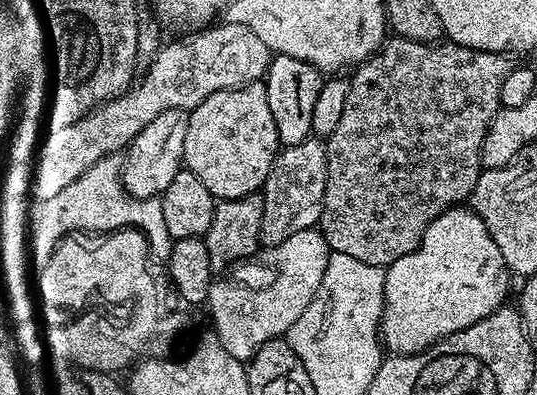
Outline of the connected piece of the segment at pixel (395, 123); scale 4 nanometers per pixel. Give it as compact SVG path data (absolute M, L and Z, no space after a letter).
M406 37L389 38L368 61L357 66L350 79L348 100L344 103L344 112L337 123L336 131L328 138L326 154L328 155L328 179L326 180L326 207L324 220L320 228L326 234L331 250L335 253L352 255L352 259L360 259L364 263L388 267L396 263L404 255L416 251L422 243L424 231L444 211L469 202L474 195L478 176L482 174L482 148L491 123L501 108L501 90L514 68L514 63L507 54L498 52L482 52L456 45L451 41L435 44L424 44Z

